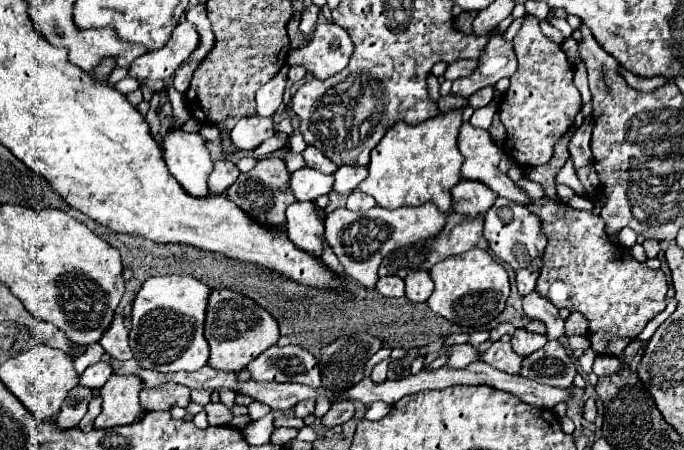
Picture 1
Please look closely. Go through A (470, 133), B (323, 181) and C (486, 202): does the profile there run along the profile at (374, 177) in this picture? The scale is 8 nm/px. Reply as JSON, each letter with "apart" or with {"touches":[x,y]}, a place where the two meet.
{"A":{"touches":[459,151]},"B":"apart","C":{"touches":[452,196]}}

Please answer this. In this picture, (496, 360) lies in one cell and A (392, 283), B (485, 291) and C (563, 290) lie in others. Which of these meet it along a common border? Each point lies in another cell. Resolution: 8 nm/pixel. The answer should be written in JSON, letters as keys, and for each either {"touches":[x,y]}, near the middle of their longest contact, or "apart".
{"A":"apart","B":"apart","C":"apart"}

